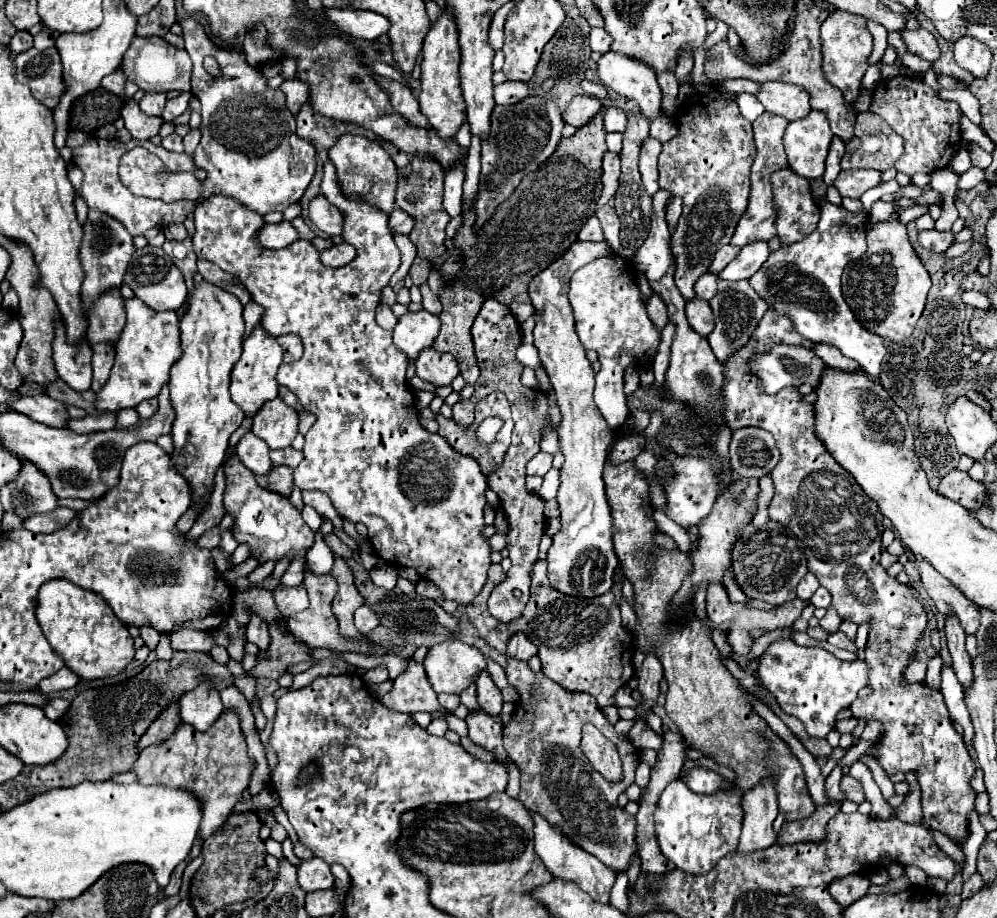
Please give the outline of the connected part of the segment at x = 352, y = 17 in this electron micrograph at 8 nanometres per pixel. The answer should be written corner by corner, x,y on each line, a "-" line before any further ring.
328,8
326,16
336,30
350,34
358,40
376,40
378,36
388,32
388,20
370,10
354,10
354,8

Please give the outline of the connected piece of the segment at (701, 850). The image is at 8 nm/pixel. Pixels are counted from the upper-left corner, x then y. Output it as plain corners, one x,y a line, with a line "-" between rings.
674,780
660,794
654,820
656,838
662,854
676,864
676,868
688,874
708,874
720,858
738,848
742,834
742,792
716,792
716,794
694,794
682,780

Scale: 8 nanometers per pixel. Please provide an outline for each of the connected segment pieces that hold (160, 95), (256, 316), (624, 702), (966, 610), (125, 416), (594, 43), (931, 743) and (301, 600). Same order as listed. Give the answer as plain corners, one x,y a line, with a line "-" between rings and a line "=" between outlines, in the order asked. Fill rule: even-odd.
146,92
140,100
140,108
148,116
160,116
164,106
166,106
166,92
=
248,302
244,306
243,318
245,322
244,338
246,338
248,332
260,322
260,318
262,318
262,306
258,306
256,302
=
622,686
622,688
616,692
616,706
618,706
618,708
630,706
630,708
634,708
634,710
638,712
638,702
630,696
630,692
632,692
630,686
=
916,560
916,568
920,572
922,584
936,608
944,616
956,616
966,634
976,634
980,626
980,610
974,602
970,602
960,588
956,588
950,580
942,578
926,560
=
126,408
126,410
120,410
118,412
118,422
116,422
116,428
126,428
126,426
132,426
140,420
138,412
134,408
=
592,28
592,32
590,32
590,48
594,52
606,54
606,52
610,52
610,46
612,46
612,36
604,28
=
774,308
766,312
766,316
760,320
758,332
754,332
754,340
730,360
730,364
724,366
726,372
726,422
730,424
732,430
746,428
746,426
758,426
762,430
768,430
778,444
778,450
782,454
778,466
772,470
772,480
776,486
776,494
770,502
770,520
786,524
798,538
804,540
806,544
806,556
808,556
808,570
816,574
820,584
832,594
832,606
838,610
838,614
844,620
850,620
854,624
870,624
870,642
866,644
866,662
870,664
870,684
872,694
866,698
856,698
854,704
850,706
854,718
862,718
866,722
878,720
884,726
882,736
876,742
876,760
880,766
886,770
888,776
898,774
898,772
908,772
912,770
920,782
922,788
922,812
924,818
922,822
932,828
940,830
942,834
950,836
958,846
962,846
968,838
968,814
974,808
974,790
970,788
970,778
974,774
974,762
962,742
962,736
954,730
948,708
944,704
944,696
940,690
928,688
924,682
906,682
904,680
904,670
908,662
914,658
914,652
918,648
918,640
922,638
922,632
928,624
926,610
922,602
916,598
914,590
908,584
900,584
896,578
888,576
888,572
880,566
880,538
882,538
882,512
878,510
878,504
870,500
858,482
846,472
826,450
822,440
816,436
814,430
814,406
806,404
802,400
802,394
796,386
786,386
782,388
776,396
770,396
760,380
748,370
748,360
754,358
756,354
768,352
774,344
792,344
792,346
802,346
812,350
818,342
806,340
794,330
794,324
778,314
-
828,516
840,516
838,520
830,522
=
302,584
296,588
278,586
274,590
274,600
276,600
278,610
286,616
292,616
294,612
304,610
308,606
308,594
306,594
306,588

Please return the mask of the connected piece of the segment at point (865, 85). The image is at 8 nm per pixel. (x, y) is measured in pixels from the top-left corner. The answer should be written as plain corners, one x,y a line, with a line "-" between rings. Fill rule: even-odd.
870,65
862,79
862,89
873,90
880,80
882,80
881,71
876,65

